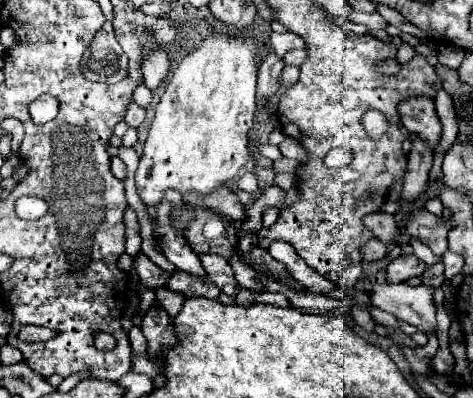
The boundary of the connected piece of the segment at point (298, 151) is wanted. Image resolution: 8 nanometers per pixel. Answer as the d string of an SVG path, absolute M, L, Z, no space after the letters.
M287 137L281 145L279 145L279 149L281 149L281 153L283 153L283 157L289 157L289 159L295 159L295 161L299 161L299 163L303 163L303 161L307 161L307 151L301 147L301 143L297 141L297 139L293 139L293 137Z

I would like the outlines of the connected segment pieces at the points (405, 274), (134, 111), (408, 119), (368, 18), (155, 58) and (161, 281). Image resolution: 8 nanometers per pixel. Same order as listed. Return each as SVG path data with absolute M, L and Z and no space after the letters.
M399 255L397 259L393 259L387 269L385 269L385 277L389 283L403 283L409 277L417 277L425 271L425 263L419 261L415 255Z
M131 101L131 103L127 105L127 111L125 111L125 121L127 121L127 125L139 129L139 127L143 125L143 119L145 119L145 111L143 111L135 101Z
M427 95L407 97L397 105L397 109L401 115L401 123L409 131L415 131L423 139L427 139L431 147L435 147L441 137L441 121L435 111L435 101Z
M353 11L349 15L349 21L355 21L355 23L363 23L367 25L369 29L385 29L387 23L385 19L381 19L381 15L375 11L375 13L359 13L359 11Z
M147 45L145 53L143 53L141 71L143 71L143 81L147 83L149 89L159 87L161 81L163 81L163 79L167 77L167 73L169 73L167 53L165 53L163 49L155 49L155 47Z
M143 251L135 257L135 269L137 269L139 279L147 287L151 287L151 289L163 287L165 285L165 277L169 277L169 273L167 271L161 271L161 267L157 267Z

